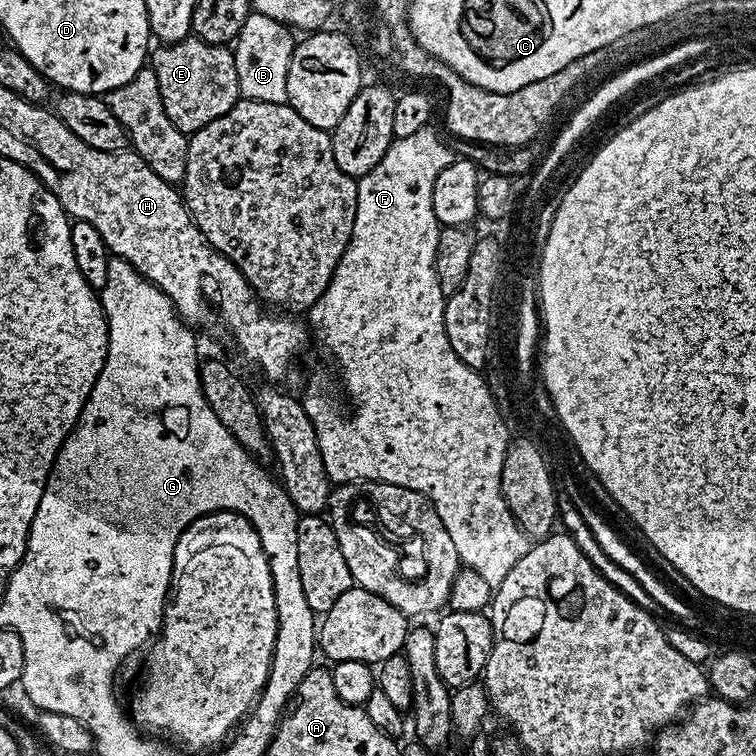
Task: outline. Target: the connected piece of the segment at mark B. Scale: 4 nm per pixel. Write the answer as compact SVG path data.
M257 12L249 13L237 36L233 56L238 71L240 95L243 99L283 104L287 101L286 74L293 56L296 38L287 25Z

